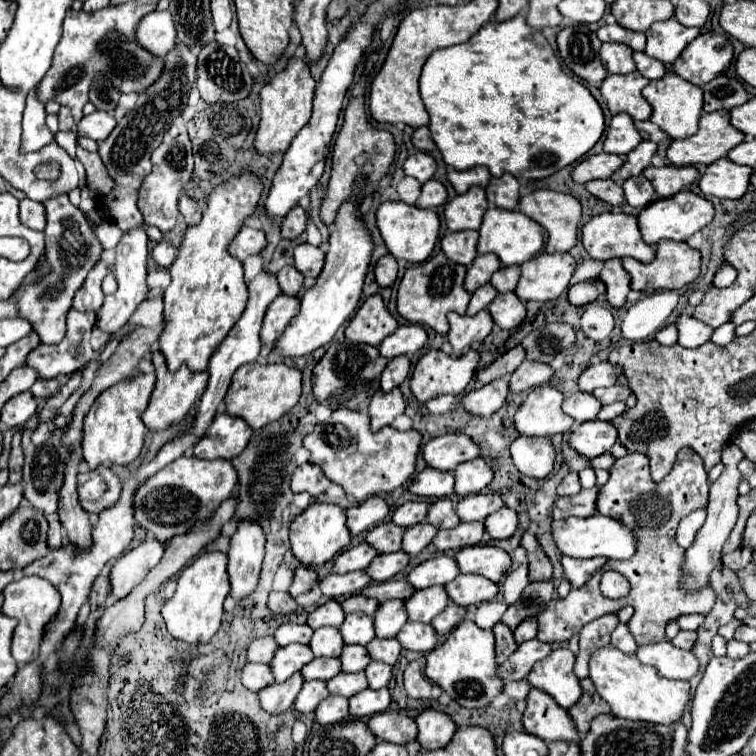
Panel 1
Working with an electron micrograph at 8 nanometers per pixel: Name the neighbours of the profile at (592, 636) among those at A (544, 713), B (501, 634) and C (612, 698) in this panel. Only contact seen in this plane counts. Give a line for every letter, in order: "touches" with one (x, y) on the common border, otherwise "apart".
A: apart
B: apart
C: touches (590, 657)

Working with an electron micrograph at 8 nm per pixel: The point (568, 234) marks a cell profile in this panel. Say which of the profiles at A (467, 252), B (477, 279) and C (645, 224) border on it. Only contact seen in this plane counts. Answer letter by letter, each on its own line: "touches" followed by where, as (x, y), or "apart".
A: apart
B: apart
C: apart

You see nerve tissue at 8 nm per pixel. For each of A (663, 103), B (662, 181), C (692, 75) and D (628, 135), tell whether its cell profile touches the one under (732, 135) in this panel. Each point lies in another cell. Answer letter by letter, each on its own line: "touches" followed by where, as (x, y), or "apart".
A: touches (692, 134)
B: touches (680, 165)
C: apart
D: apart

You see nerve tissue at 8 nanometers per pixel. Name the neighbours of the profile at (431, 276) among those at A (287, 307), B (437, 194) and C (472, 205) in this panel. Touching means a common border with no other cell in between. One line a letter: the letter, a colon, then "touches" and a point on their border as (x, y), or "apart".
A: apart
B: apart
C: apart

